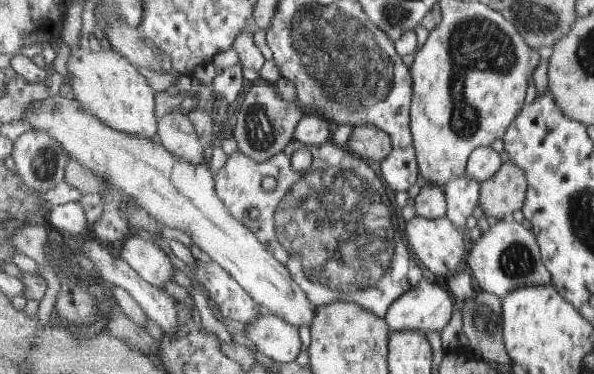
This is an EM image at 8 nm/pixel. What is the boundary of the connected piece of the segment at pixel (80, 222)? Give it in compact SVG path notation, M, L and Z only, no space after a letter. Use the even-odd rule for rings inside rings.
M70 202L61 206L52 207L48 217L48 223L56 232L66 232L66 234L80 237L80 233L88 233L88 219L84 213L84 207L79 202Z

